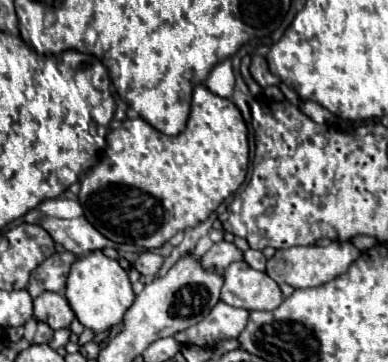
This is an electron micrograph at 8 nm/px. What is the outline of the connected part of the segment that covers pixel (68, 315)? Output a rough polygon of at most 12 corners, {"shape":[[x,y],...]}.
{"shape":[[43,292],[33,300],[33,320],[53,330],[75,318],[65,296]]}

